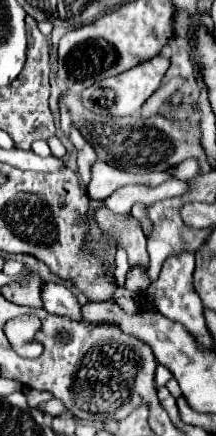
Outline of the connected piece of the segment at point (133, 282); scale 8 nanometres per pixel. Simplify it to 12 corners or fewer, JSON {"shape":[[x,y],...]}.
{"shape":[[145,269],[127,273],[125,289],[145,293],[149,277]]}

